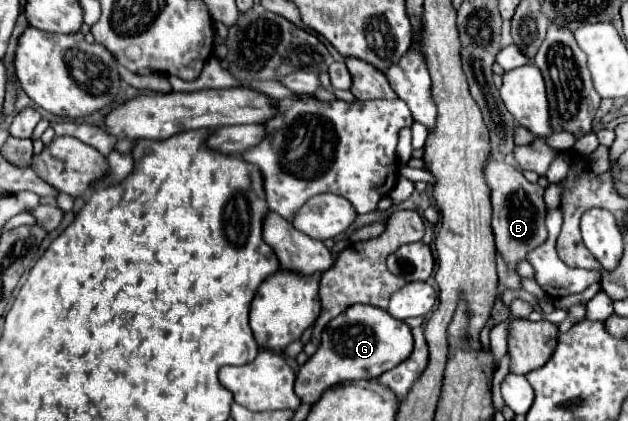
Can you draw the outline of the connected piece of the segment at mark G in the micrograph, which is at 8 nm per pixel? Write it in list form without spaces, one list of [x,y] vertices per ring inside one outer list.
[[[354,304],[338,318],[330,320],[322,332],[322,344],[316,354],[300,366],[296,374],[296,394],[302,402],[314,404],[322,392],[334,384],[346,380],[378,378],[404,362],[414,348],[410,326],[402,320],[392,318],[386,310],[370,304]]]

